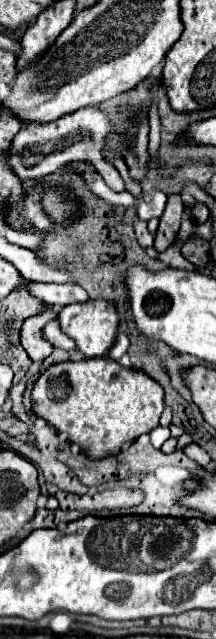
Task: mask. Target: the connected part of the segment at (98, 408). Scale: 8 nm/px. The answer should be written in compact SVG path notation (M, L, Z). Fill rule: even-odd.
M83 359L65 361L51 365L35 383L31 391L33 413L45 419L57 433L65 433L69 443L81 447L89 459L103 459L107 455L117 455L125 443L135 441L139 435L149 433L159 425L163 411L163 389L157 381L147 377L143 371L125 369L113 359Z

